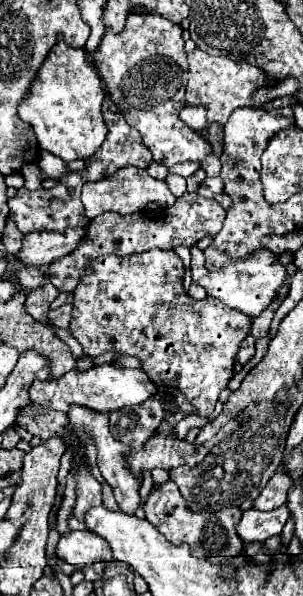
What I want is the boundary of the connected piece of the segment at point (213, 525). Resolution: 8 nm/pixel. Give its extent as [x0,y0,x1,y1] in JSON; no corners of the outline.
[144,482,244,558]

